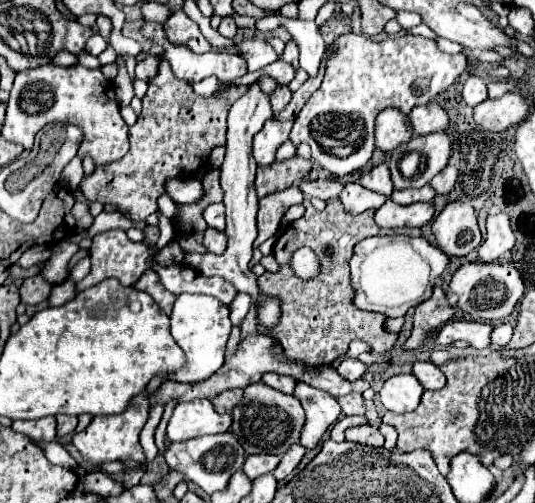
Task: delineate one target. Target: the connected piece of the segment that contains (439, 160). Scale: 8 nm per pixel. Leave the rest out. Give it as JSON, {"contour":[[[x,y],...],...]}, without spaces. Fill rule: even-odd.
{"contour":[[[446,132],[414,136],[408,144],[402,144],[394,152],[390,152],[388,168],[390,168],[390,174],[392,174],[394,188],[398,188],[398,190],[400,188],[422,188],[446,166],[448,158],[450,158],[450,138],[448,138]],[[410,150],[418,150],[426,158],[426,168],[416,178],[404,178],[398,170],[400,158]]]}

